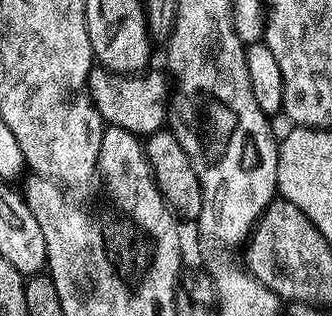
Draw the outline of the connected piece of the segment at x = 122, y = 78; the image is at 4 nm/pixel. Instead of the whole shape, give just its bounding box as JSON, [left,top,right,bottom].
[87,64,169,139]

